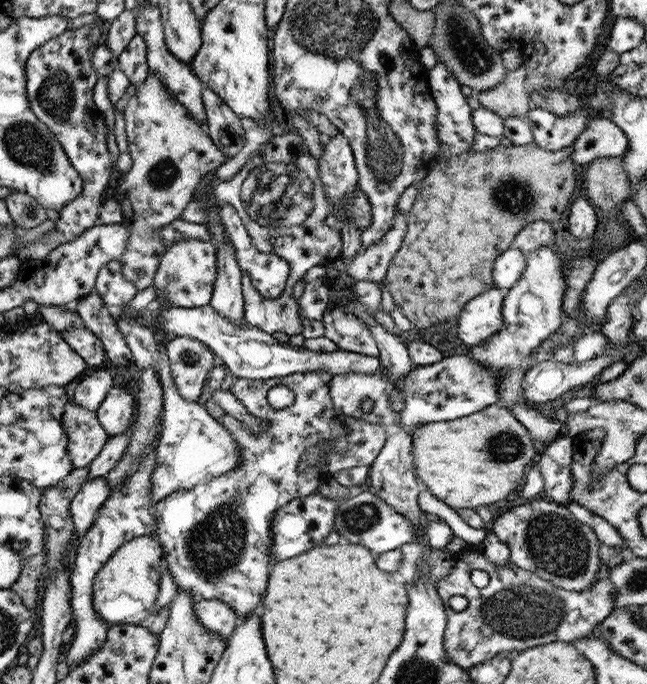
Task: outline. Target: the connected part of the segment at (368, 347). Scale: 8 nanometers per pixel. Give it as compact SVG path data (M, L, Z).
M334 306L322 318L324 337L341 350L378 357L380 350L370 333L368 325L352 312Z

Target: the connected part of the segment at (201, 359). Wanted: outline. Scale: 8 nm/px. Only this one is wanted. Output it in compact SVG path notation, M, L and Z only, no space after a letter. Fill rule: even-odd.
M172 336L166 350L174 386L188 403L199 404L202 386L219 359L206 344L184 336Z

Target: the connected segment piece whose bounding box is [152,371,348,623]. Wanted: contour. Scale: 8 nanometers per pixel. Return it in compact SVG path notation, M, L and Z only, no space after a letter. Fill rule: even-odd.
M326 371L296 372L286 376L269 379L239 378L231 386L231 393L240 399L246 411L254 418L268 424L264 433L252 433L250 427L235 423L226 413L220 422L238 443L242 451L242 464L226 474L212 476L196 484L194 488L182 488L160 500L152 510L155 516L155 536L164 551L163 562L168 563L168 569L178 585L178 590L192 591L194 598L220 599L230 605L238 621L242 623L244 617L259 608L263 595L267 589L268 564L274 564L274 556L270 546L273 544L272 519L276 511L288 504L292 499L305 497L318 492L321 479L330 478L330 472L320 468L300 468L302 453L312 444L332 445L338 437L346 435L346 428L342 422L335 420L337 416L335 406L330 398L329 384L333 375ZM284 384L294 393L294 404L284 410L274 410L266 399L268 390L273 386Z

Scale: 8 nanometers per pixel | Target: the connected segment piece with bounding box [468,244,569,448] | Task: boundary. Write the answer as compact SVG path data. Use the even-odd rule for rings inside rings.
M544 245L528 253L526 256L526 269L523 276L520 276L518 283L510 288L510 292L503 301L504 326L488 343L480 347L471 347L468 355L472 355L478 363L482 363L486 370L492 369L498 375L502 375L500 382L500 405L510 410L524 426L530 431L532 440L541 448L554 442L560 437L568 436L568 426L552 422L540 412L530 408L528 402L520 396L522 391L522 379L528 373L528 357L535 354L535 351L553 333L557 333L563 323L563 303L567 292L568 282L563 272L563 255L557 245Z

